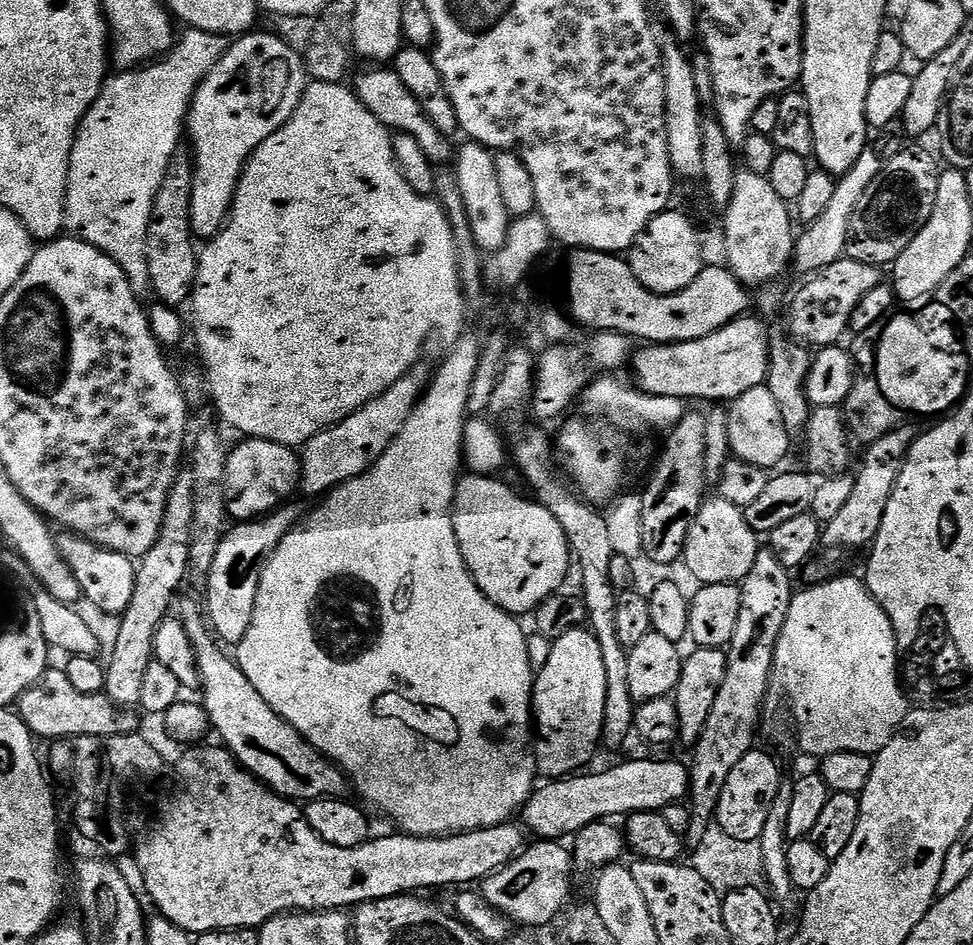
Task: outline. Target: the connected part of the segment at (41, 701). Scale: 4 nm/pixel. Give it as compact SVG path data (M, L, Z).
M63 670L45 672L44 677L30 686L18 701L22 722L32 731L33 737L47 742L69 740L71 736L131 736L138 728L138 716L134 713L115 704L103 692L78 694Z

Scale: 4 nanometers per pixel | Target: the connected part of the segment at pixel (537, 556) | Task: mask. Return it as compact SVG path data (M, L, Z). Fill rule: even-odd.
M464 474L457 479L456 493L452 499L452 521L454 522L454 534L458 538L458 546L462 550L462 558L466 562L466 566L470 570L470 574L474 578L474 582L478 586L478 590L482 590L482 594L486 594L486 598L490 598L490 602L494 602L504 612L509 612L511 616L524 618L524 615L535 613L540 603L546 598L557 595L561 591L560 588L564 584L564 579L568 576L568 562L570 564L570 551L566 534L562 530L562 526L558 524L558 520L550 514L549 510L542 507L535 499L528 498L523 500L514 489L508 484L503 484L500 478L496 476L473 476Z

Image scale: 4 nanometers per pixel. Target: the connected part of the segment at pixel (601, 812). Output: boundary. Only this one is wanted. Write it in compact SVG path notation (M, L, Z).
M628 760L605 772L591 772L541 783L523 806L523 827L541 841L560 842L565 839L563 836L575 837L594 822L616 818L612 816L627 818L633 812L663 813L666 806L681 803L690 792L689 769L676 760Z

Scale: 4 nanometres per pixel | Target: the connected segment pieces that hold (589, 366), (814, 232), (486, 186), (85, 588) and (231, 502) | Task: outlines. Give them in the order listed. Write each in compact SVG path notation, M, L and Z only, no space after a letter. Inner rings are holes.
M620 332L591 333L592 340L585 344L573 342L553 343L546 352L539 353L535 361L535 385L531 392L530 409L540 420L559 421L565 415L564 411L583 393L589 383L605 373L612 374L615 368L627 365L634 351L633 337L624 336ZM560 416L560 417L559 417Z
M869 142L858 154L858 162L850 166L850 170L845 176L836 180L834 198L830 201L830 206L823 211L822 216L813 224L807 225L803 229L804 233L797 235L794 240L794 268L807 274L819 274L823 268L833 264L835 260L844 256L846 246L846 234L850 230L850 218L854 218L854 210L858 210L858 202L862 202L862 194L866 194L870 182L878 178L882 167L882 155L875 148L875 143Z
M464 142L464 145L462 145L461 148L459 145L458 151L455 153L454 165L455 164L456 168L454 167L454 175L456 177L456 181L458 182L458 190L462 193L462 203L466 206L466 219L470 222L470 234L474 234L474 242L476 243L477 248L480 249L481 253L491 254L493 252L497 252L502 246L504 235L508 233L510 217L508 211L506 210L506 202L502 202L502 193L500 193L500 189L498 187L498 178L496 176L494 167L494 153L492 149L487 148L486 146L482 146L481 144L477 144L475 142Z
M60 534L54 543L56 553L64 559L64 565L74 574L83 599L89 600L100 612L119 618L128 609L132 597L132 585L136 583L137 565L133 557L111 552L109 548L100 548L94 542L75 534Z
M244 438L239 441L241 444L229 451L226 462L226 478L224 489L226 490L226 511L229 517L236 522L247 522L269 512L275 512L277 508L289 503L292 495L297 495L300 486L300 457L293 449L282 446L278 442L269 440L253 440Z

